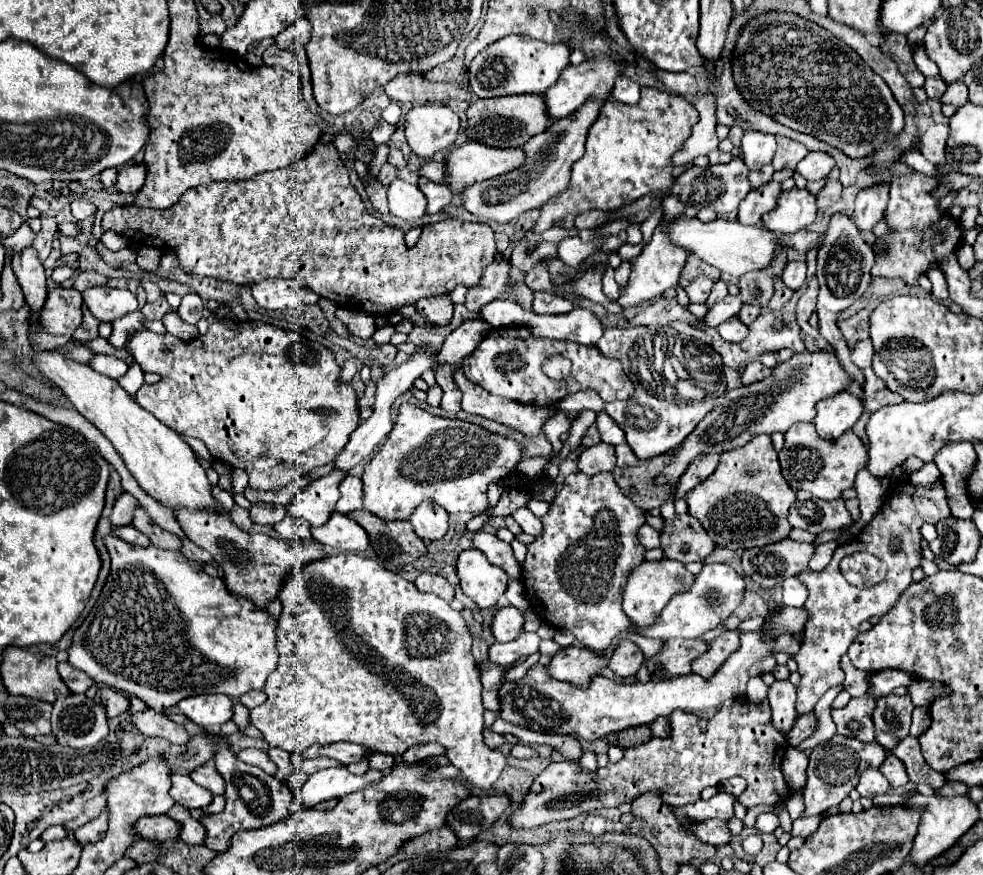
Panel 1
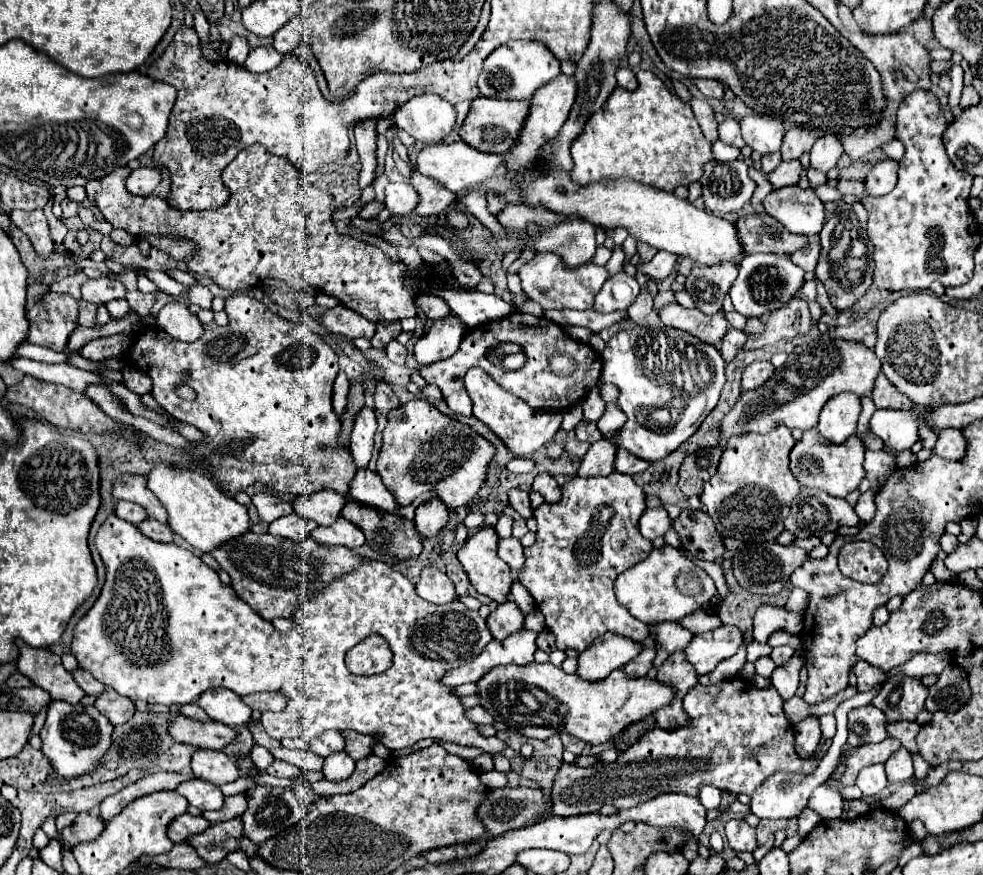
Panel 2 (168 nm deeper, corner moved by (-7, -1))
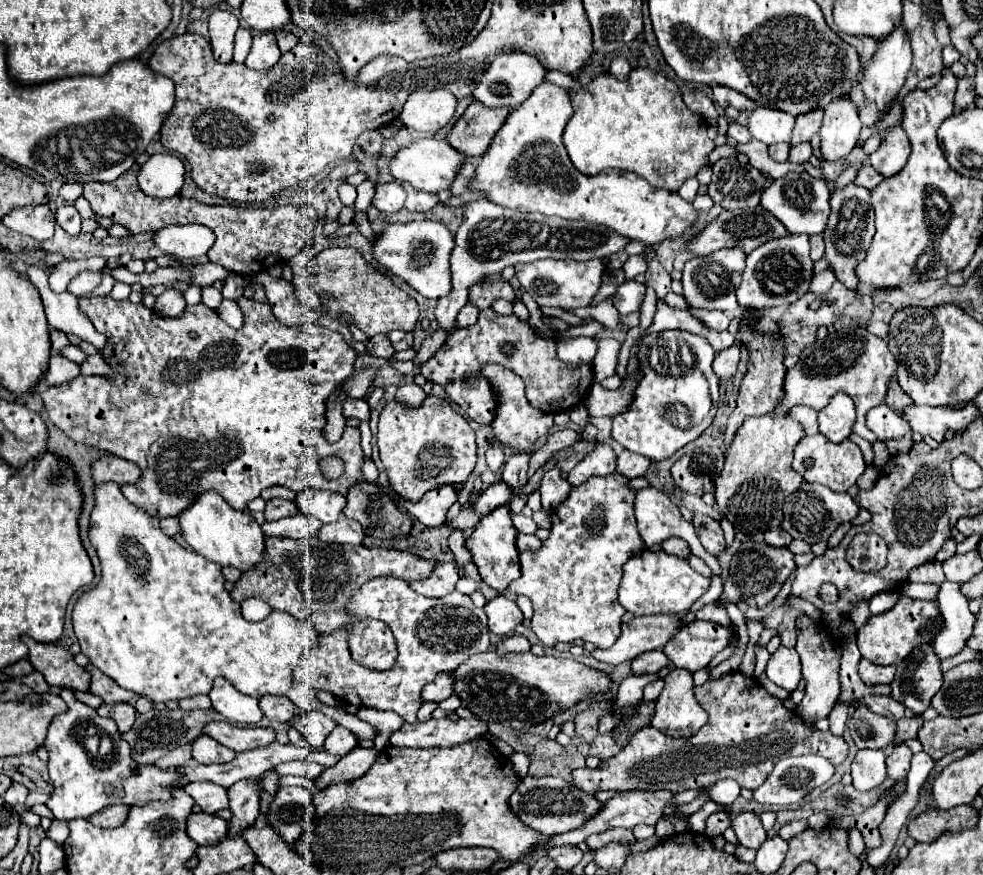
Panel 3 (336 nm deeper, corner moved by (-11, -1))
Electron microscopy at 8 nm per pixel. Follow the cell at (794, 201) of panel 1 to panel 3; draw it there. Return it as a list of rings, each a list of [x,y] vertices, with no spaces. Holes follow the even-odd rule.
[[[789,172],[783,178],[773,180],[761,196],[761,206],[771,212],[791,234],[821,234],[829,218],[829,188],[825,180],[817,180],[811,174]]]

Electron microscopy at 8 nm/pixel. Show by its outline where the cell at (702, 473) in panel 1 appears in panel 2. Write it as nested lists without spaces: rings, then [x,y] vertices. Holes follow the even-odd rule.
[[[717,446],[717,448],[707,448],[695,454],[689,454],[683,460],[679,468],[679,488],[687,498],[699,496],[703,492],[703,484],[711,480],[717,472],[721,454],[723,450]]]

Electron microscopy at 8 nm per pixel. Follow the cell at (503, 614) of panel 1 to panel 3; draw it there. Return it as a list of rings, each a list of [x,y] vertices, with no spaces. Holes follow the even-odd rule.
[[[499,594],[497,598],[493,598],[485,604],[485,614],[489,618],[489,622],[487,622],[489,630],[497,636],[511,634],[515,630],[515,626],[523,622],[523,612],[515,604],[515,600],[507,598],[503,594]]]

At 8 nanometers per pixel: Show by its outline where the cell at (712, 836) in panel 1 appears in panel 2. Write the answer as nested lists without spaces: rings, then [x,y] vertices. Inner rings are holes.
[[[729,820],[725,824],[725,838],[733,852],[753,852],[755,844],[755,828],[751,828],[745,820]]]

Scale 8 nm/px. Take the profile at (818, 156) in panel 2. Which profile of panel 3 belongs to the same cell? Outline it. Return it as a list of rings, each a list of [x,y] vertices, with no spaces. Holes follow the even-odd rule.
[[[851,96],[835,98],[831,106],[825,106],[825,118],[819,130],[823,158],[839,160],[847,156],[857,146],[859,132],[861,120],[857,104],[851,100]]]

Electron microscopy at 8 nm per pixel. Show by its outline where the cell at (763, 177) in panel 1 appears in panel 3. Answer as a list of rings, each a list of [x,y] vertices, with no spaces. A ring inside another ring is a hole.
[[[771,144],[769,146],[769,156],[777,162],[785,162],[789,158],[789,144]]]

